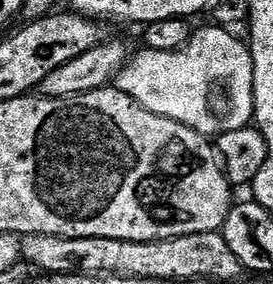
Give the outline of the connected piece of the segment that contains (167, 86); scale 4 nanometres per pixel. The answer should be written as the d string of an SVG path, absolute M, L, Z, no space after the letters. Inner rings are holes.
M202 27L193 32L190 40L175 51L152 51L142 49L139 55L131 54L126 66L119 69L116 76L118 90L128 93L144 109L156 113L160 117L168 117L172 121L180 121L180 125L188 125L200 134L214 137L223 126L222 119L214 112L214 90L223 87L226 90L226 124L225 130L244 129L254 123L254 62L252 53L245 38L237 39L230 31L222 27Z

